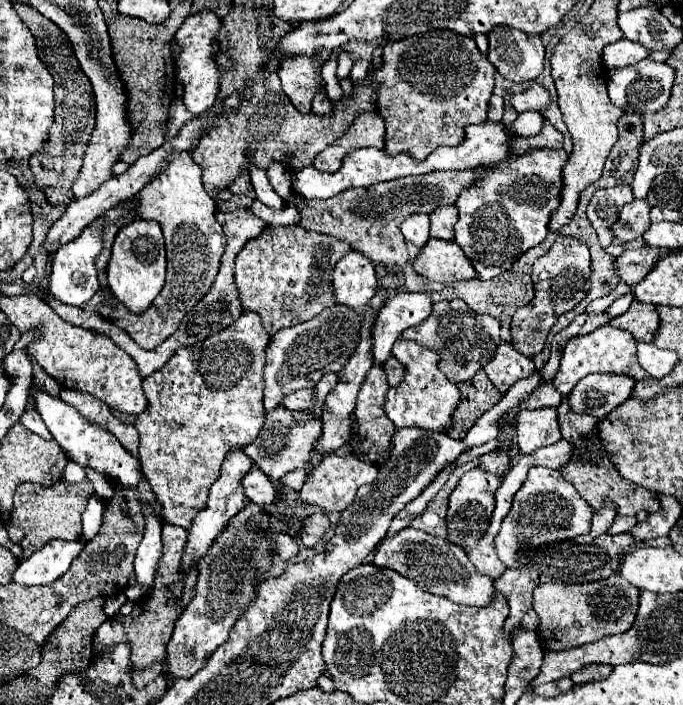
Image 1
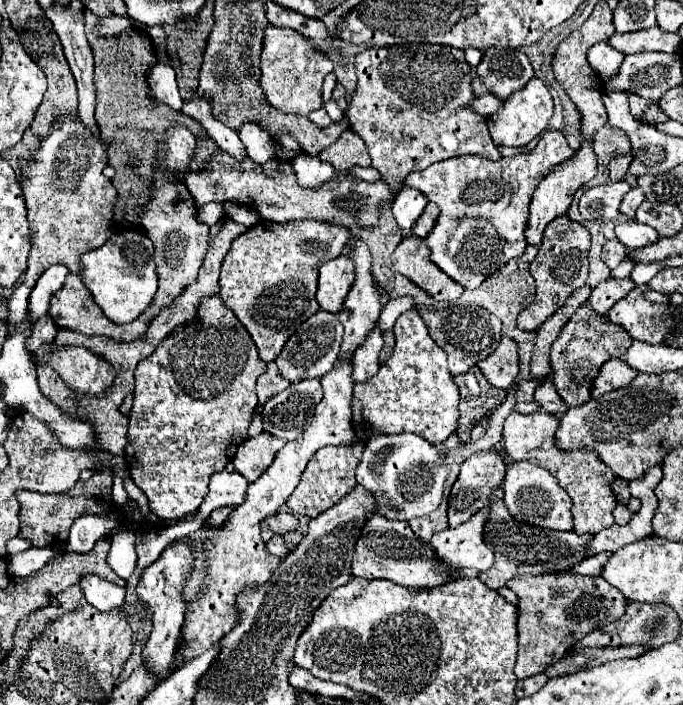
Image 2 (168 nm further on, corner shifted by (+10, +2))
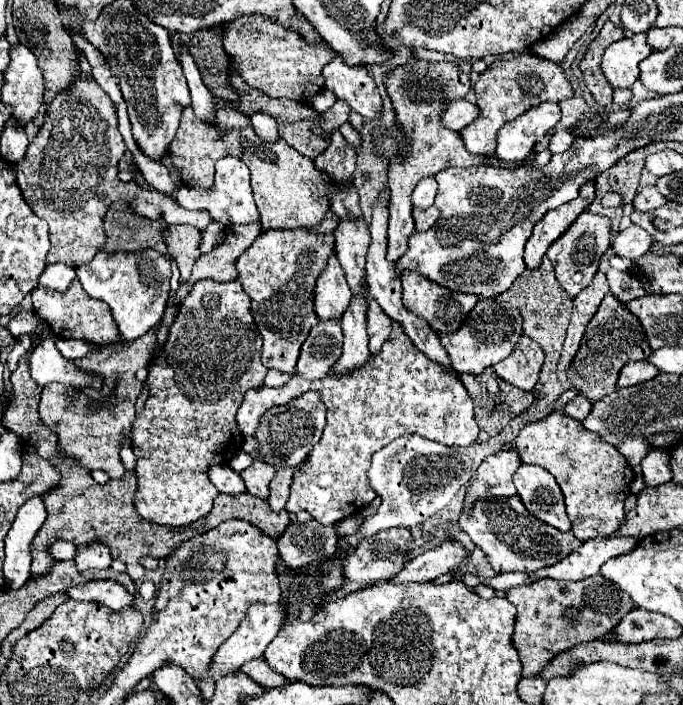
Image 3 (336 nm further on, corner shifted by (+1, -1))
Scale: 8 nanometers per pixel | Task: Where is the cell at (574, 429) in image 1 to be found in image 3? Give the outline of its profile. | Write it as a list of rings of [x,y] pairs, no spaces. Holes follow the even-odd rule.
[[[607,294],[587,326],[581,348],[569,368],[569,380],[583,396],[587,396],[591,402],[597,402],[615,390],[617,376],[627,362],[647,360],[651,352],[653,350],[637,316],[633,316],[613,294]]]

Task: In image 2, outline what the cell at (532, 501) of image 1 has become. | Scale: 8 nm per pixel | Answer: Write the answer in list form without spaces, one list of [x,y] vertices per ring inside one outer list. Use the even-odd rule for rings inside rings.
[[[518,461],[506,469],[504,503],[516,521],[542,527],[542,529],[556,529],[556,531],[570,531],[574,527],[572,525],[572,499],[568,497],[564,489],[560,489],[558,481],[546,469],[534,463]]]

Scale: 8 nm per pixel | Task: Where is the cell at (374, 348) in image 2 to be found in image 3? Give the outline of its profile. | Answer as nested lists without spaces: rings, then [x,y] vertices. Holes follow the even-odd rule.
[[[369,298],[367,302],[369,302],[369,308],[367,308],[369,350],[371,350],[371,354],[379,354],[379,348],[387,342],[387,336],[391,334],[391,330],[389,330],[391,318],[383,316],[383,310],[379,308],[379,304],[375,304],[373,298]]]

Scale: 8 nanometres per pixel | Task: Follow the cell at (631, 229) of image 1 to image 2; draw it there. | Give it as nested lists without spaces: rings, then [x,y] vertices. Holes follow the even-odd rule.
[[[634,187],[624,199],[622,199],[622,205],[620,205],[620,213],[624,213],[626,217],[634,219],[636,217],[636,209],[638,205],[644,201],[644,193],[640,187]]]

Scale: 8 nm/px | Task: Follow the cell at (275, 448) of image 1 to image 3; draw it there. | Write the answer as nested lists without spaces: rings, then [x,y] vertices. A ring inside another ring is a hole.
[[[253,454],[253,464],[241,472],[247,492],[257,498],[269,496],[269,482],[273,480],[273,476],[275,476],[275,468],[271,468],[269,464],[263,464],[259,454]]]

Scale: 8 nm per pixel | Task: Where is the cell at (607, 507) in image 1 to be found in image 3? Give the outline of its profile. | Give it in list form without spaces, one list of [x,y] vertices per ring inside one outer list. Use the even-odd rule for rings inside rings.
[[[559,410],[545,420],[525,424],[515,438],[515,446],[525,464],[543,466],[555,476],[565,496],[567,516],[573,526],[571,530],[579,540],[585,542],[589,538],[609,536],[619,524],[623,524],[623,500],[631,492],[629,488],[635,474],[615,446],[607,444],[595,432],[589,432],[579,420],[573,420]]]

